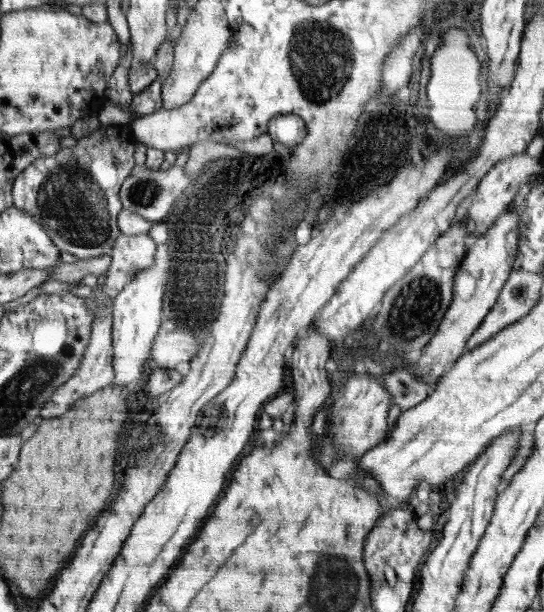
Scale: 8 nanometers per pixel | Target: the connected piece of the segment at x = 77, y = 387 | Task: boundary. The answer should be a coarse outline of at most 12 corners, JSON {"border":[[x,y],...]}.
{"border":[[112,303],[95,309],[79,370],[39,420],[55,419],[116,378]]}

